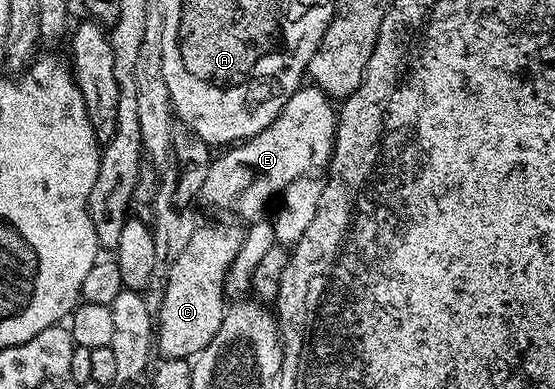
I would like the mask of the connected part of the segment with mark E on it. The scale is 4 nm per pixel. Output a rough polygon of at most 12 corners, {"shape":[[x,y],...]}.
{"shape":[[298,88],[215,158],[202,199],[245,221],[329,164],[336,107]]}

